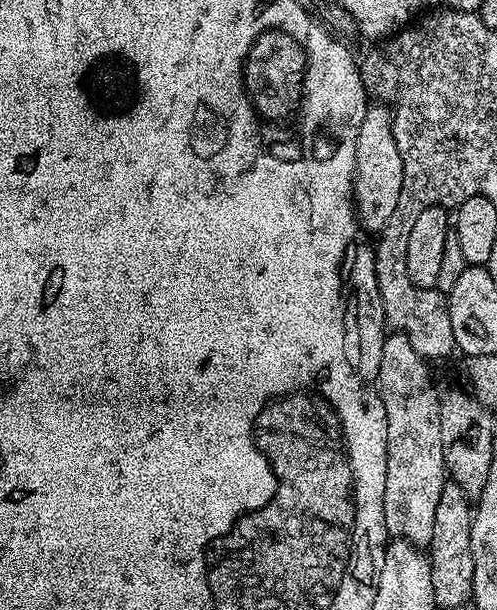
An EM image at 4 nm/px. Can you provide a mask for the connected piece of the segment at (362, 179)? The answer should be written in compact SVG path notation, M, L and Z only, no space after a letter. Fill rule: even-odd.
M381 103L367 108L364 123L356 135L356 165L354 167L354 212L358 214L358 224L367 234L381 233L384 223L396 211L396 202L400 199L400 187L404 181L404 163L400 151L396 148L396 139L392 135L390 110Z

